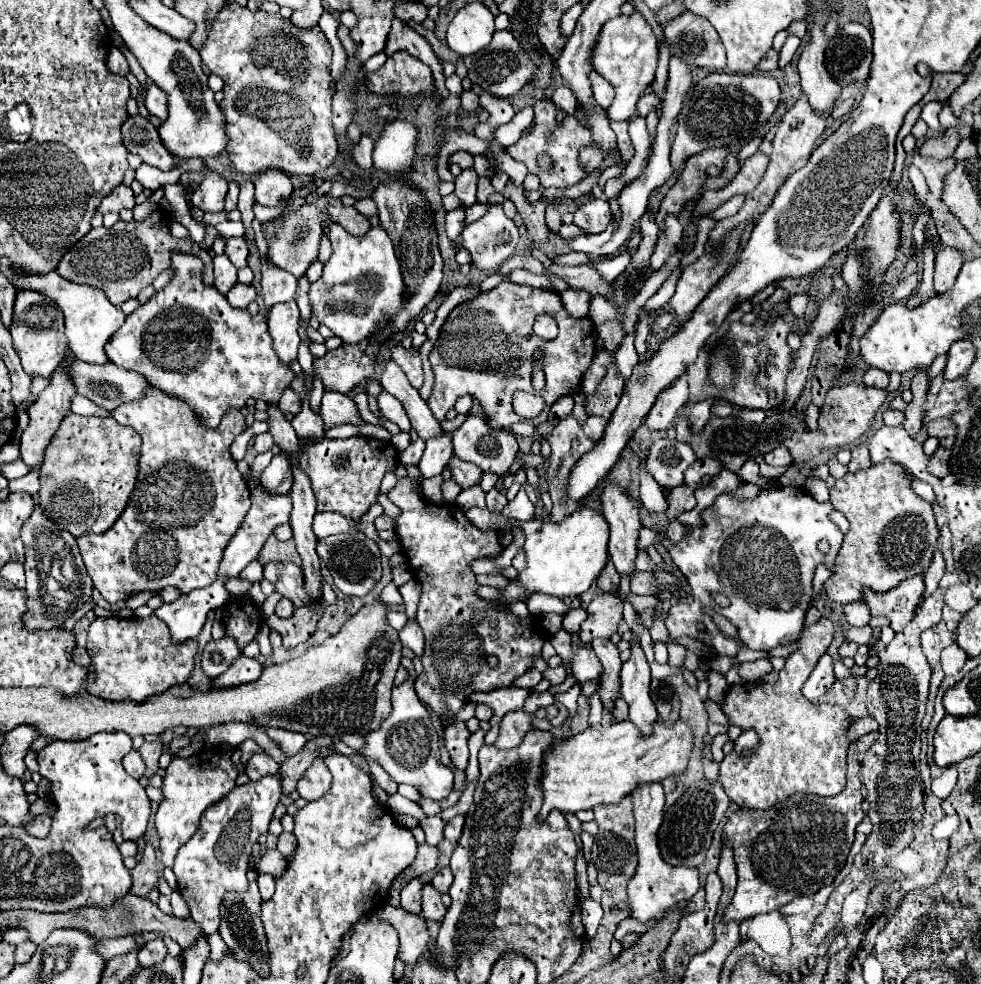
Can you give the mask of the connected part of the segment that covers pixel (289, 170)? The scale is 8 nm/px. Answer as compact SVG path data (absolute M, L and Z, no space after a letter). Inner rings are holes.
M234 2L222 8L212 20L200 56L210 72L224 80L224 100L220 108L226 116L226 132L230 136L228 156L238 172L254 176L276 168L288 176L316 174L334 162L338 142L332 126L332 96L336 92L330 76L332 48L320 28L302 32L288 20L282 20L280 14L268 14L264 10L252 12ZM246 90L270 90L272 94L246 94Z

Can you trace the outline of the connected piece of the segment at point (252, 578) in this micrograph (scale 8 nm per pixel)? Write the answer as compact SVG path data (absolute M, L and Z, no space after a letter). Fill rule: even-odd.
M252 562L252 564L248 564L248 566L240 572L240 578L242 578L242 580L248 580L250 584L262 580L262 566L260 566L260 562Z

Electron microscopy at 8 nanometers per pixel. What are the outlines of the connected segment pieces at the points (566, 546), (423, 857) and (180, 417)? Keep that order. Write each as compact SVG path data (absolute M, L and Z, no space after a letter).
M470 508L466 514L468 514L468 520L472 524L476 524L478 528L480 526L498 526L500 530L510 530L514 524L518 524L524 528L524 534L526 534L526 544L524 544L526 568L522 572L518 572L518 576L500 590L500 596L496 600L490 600L490 604L496 610L508 612L514 602L522 602L536 592L542 592L548 596L558 596L558 598L580 596L590 588L590 584L598 578L600 570L606 566L610 530L608 530L604 516L598 510L582 508L574 516L568 516L568 520L562 520L560 524L538 522L538 520L512 522L512 520L504 518L502 514L490 512L488 508L482 508L482 510Z
M420 844L420 846L418 846L416 860L410 864L410 868L406 868L406 870L392 882L388 904L392 904L392 906L398 908L398 906L400 906L400 890L408 884L408 880L414 878L414 876L422 876L422 874L434 870L436 864L438 864L438 848L436 848L436 846L430 846L430 844Z
M152 388L150 394L146 394L146 400L122 404L112 416L118 424L130 426L142 436L142 456L138 484L118 522L104 534L84 534L76 538L94 588L110 604L124 602L130 594L144 590L160 592L162 588L174 586L188 594L196 588L204 588L214 580L218 560L222 560L230 536L234 536L250 510L250 488L228 450L232 440L246 430L246 416L234 408L222 416L222 422L216 428L206 428L184 400L158 388Z

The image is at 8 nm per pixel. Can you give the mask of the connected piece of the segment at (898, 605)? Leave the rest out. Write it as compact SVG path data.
M914 576L884 594L866 590L864 602L868 604L872 616L882 614L882 616L890 618L892 630L900 632L912 620L922 594L924 594L924 580L922 580L922 576Z

